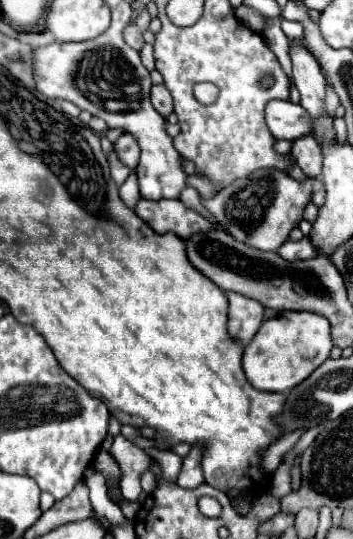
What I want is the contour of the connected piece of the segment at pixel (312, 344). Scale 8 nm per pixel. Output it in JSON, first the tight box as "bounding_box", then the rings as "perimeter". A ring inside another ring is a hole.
{"bounding_box":[243,311,331,393],"perimeter":[[[281,311],[277,317],[263,321],[255,337],[243,351],[243,371],[249,383],[263,391],[285,393],[311,375],[331,353],[329,323],[309,311]]]}

